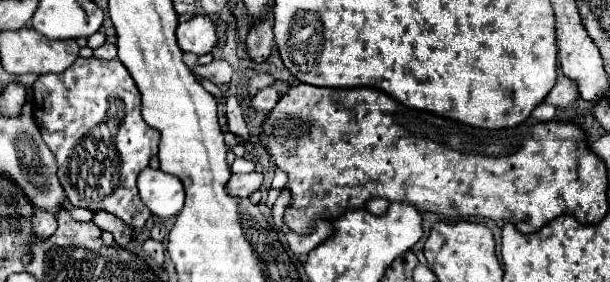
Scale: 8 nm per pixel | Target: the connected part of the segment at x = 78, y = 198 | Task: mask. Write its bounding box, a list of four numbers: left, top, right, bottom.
[33,58,159,230]

